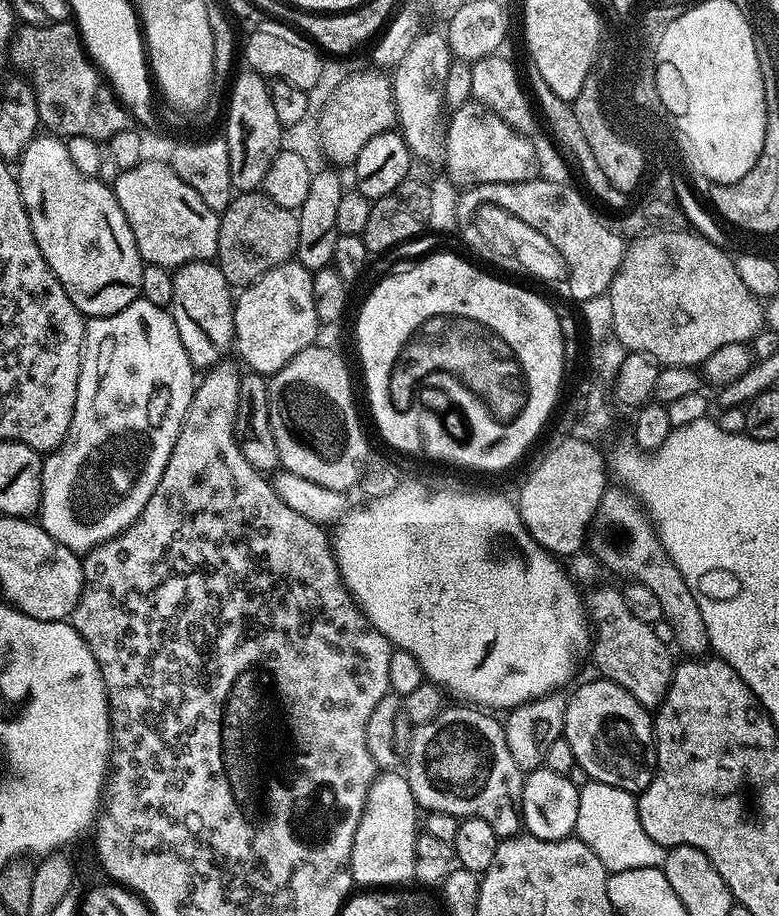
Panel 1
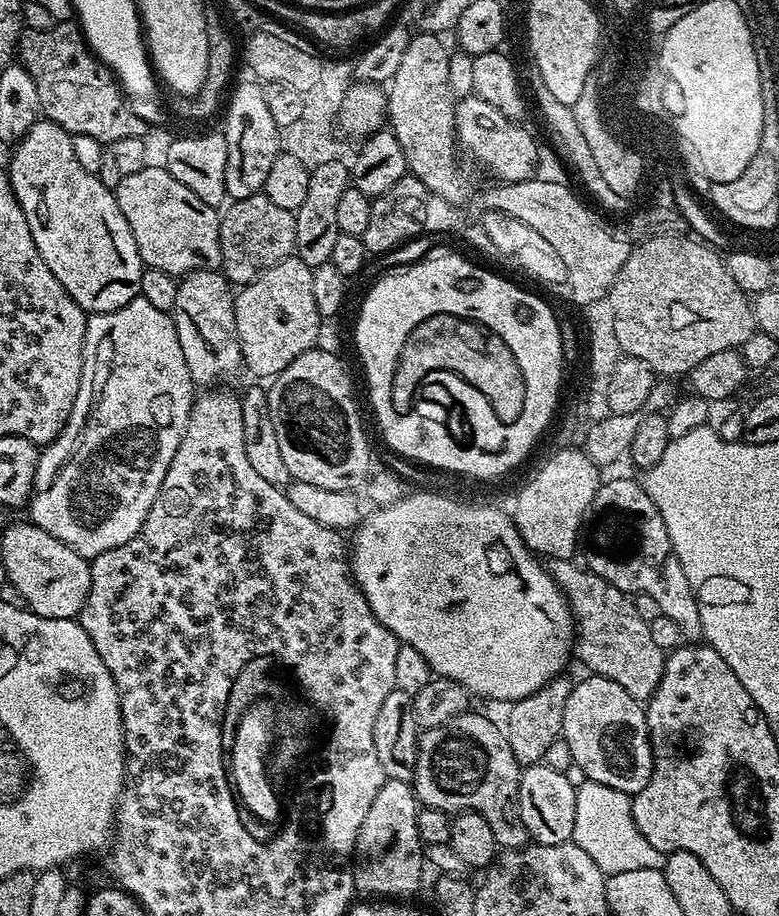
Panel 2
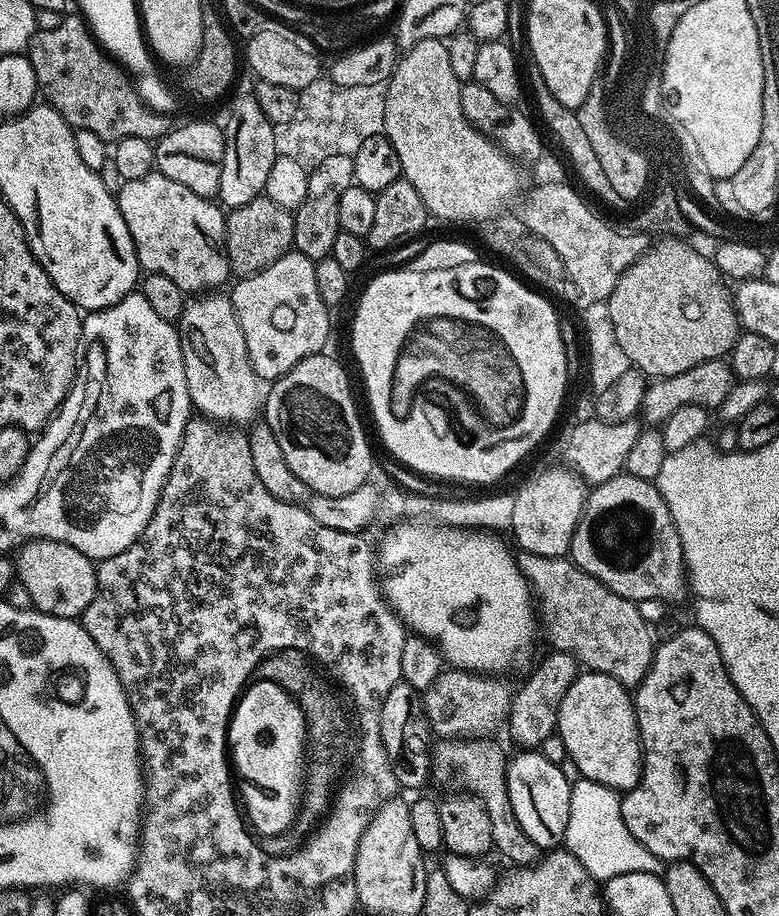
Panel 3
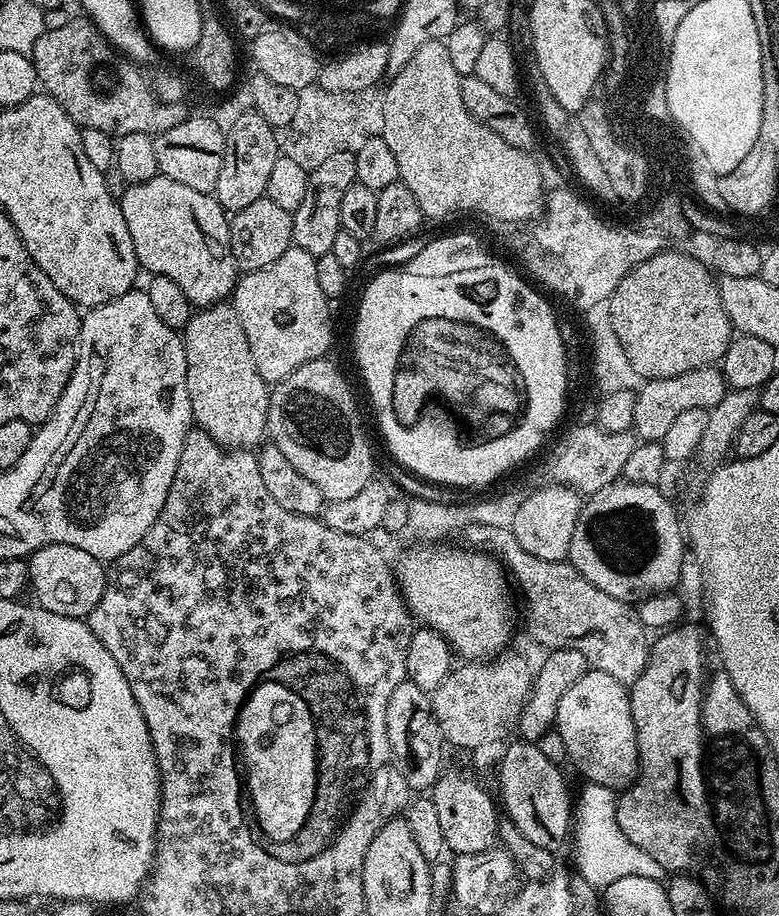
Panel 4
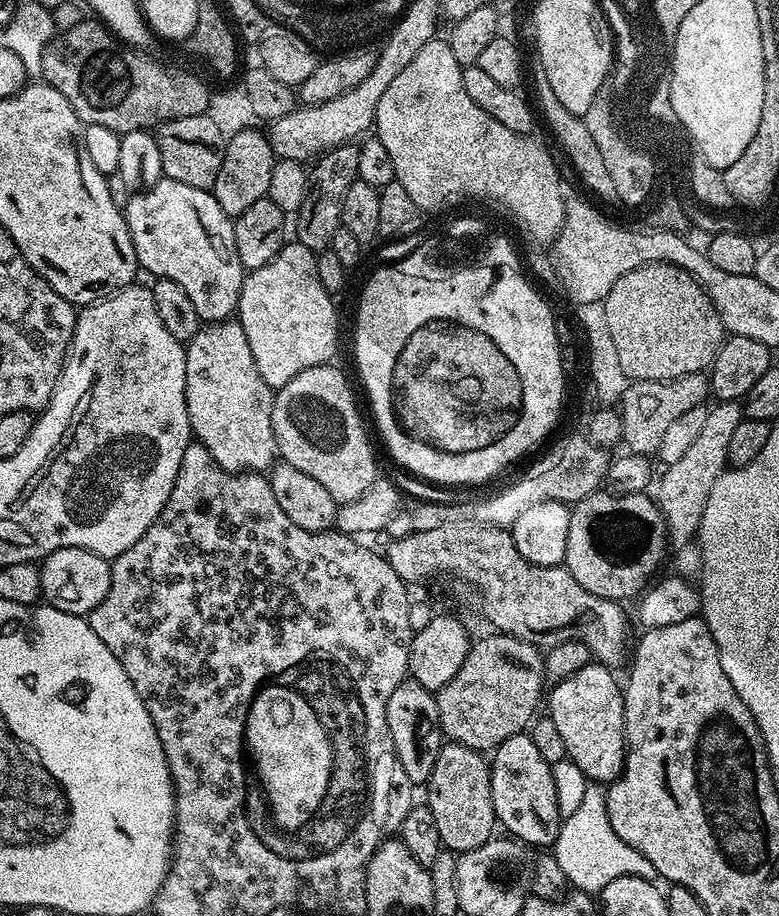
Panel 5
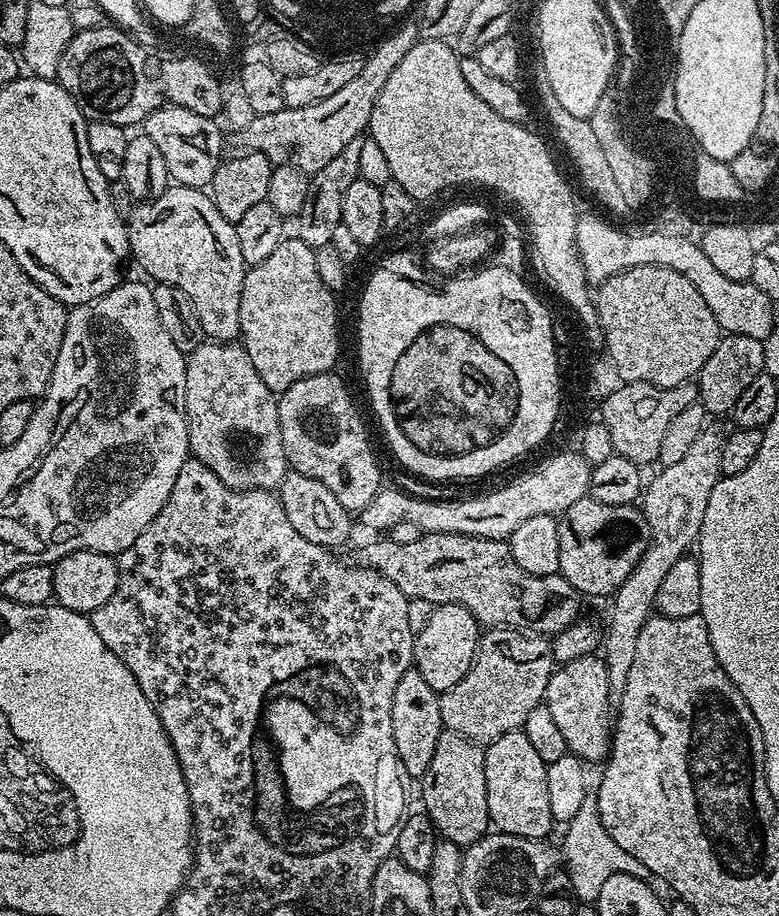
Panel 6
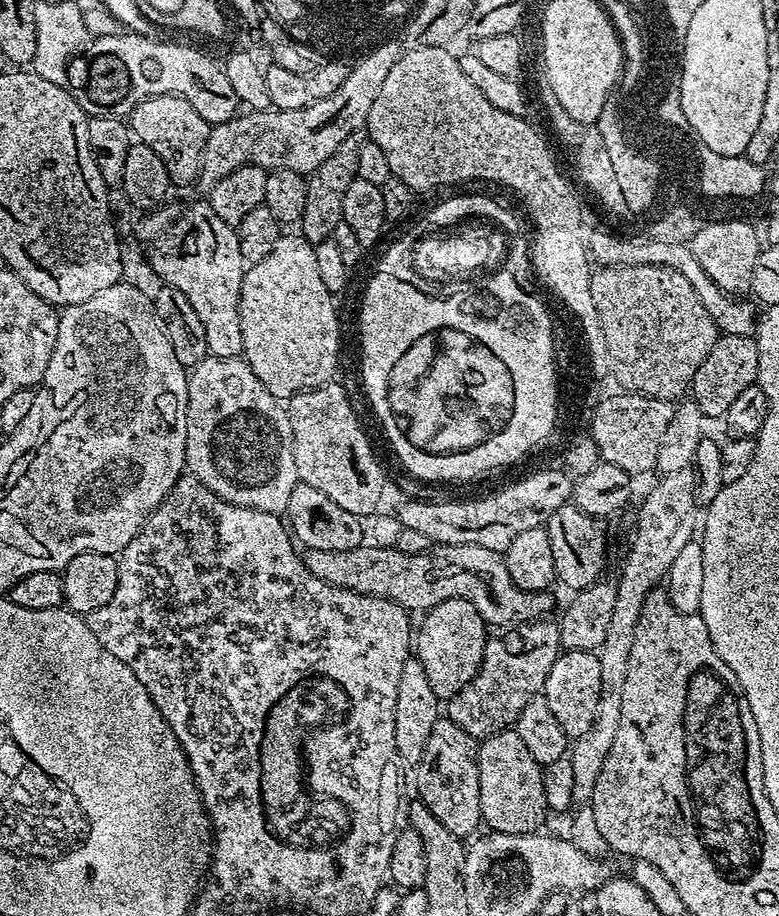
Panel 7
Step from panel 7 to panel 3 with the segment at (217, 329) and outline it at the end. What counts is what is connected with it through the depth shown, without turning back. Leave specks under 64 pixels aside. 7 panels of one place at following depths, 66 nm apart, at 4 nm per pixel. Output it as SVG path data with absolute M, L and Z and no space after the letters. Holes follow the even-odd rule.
M155 170L142 178L126 180L115 198L118 210L126 222L126 230L130 230L136 257L145 273L166 274L166 278L172 279L186 294L216 290L224 286L220 284L229 283L230 271L225 248L226 216L219 203L204 200L194 194L194 190L186 190L186 186L174 182L174 178L166 178Z

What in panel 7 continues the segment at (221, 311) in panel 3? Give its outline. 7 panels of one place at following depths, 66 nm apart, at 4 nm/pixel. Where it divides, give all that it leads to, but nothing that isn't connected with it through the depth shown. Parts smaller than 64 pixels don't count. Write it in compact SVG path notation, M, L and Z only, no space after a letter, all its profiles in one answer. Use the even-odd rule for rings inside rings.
M207 355L188 372L184 462L191 475L197 476L209 490L231 504L263 512L287 513L290 490L294 490L298 483L288 409L273 398L262 382L258 382L247 360L240 356L220 358Z

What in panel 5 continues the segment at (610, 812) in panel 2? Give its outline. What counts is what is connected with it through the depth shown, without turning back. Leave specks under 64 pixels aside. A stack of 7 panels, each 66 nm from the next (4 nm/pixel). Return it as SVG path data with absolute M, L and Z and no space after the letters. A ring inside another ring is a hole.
M592 782L580 796L576 809L563 817L560 833L554 845L554 855L558 858L558 866L562 866L562 874L566 874L569 885L577 892L598 894L614 878L633 876L653 882L660 880L658 870L650 866L647 858L642 858L634 846L626 846L618 834L614 834L614 826L610 826L610 818L606 810L606 792L601 785Z

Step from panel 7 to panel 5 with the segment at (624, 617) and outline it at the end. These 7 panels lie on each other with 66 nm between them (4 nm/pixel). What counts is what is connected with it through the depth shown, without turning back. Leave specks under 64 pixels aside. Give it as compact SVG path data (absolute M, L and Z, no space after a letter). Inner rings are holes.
M721 400L713 405L708 408L706 422L696 441L686 449L682 458L678 458L678 462L663 469L664 477L661 480L659 477L654 488L654 499L664 516L668 543L673 549L684 548L691 540L693 543L697 539L710 490L714 490L714 482L729 467L730 437L742 419L742 408L734 400Z

